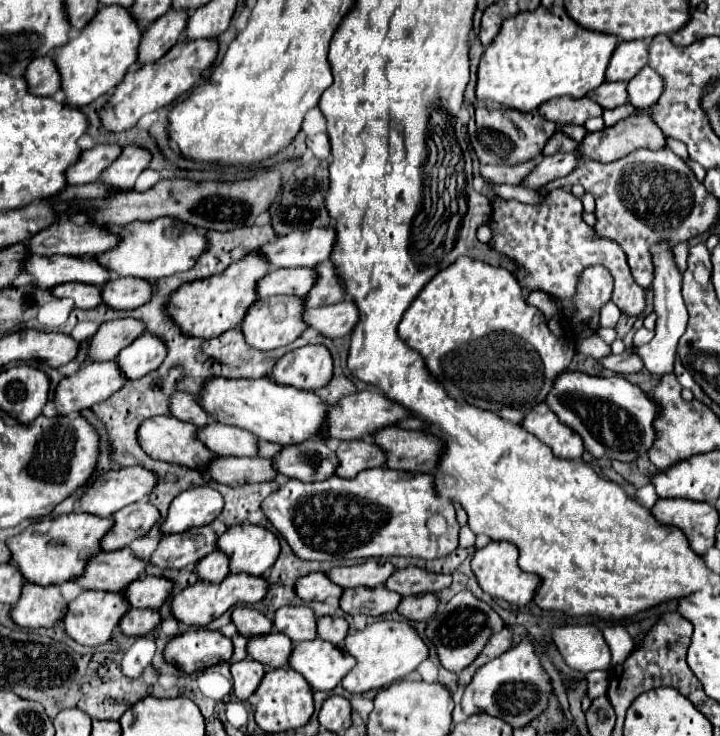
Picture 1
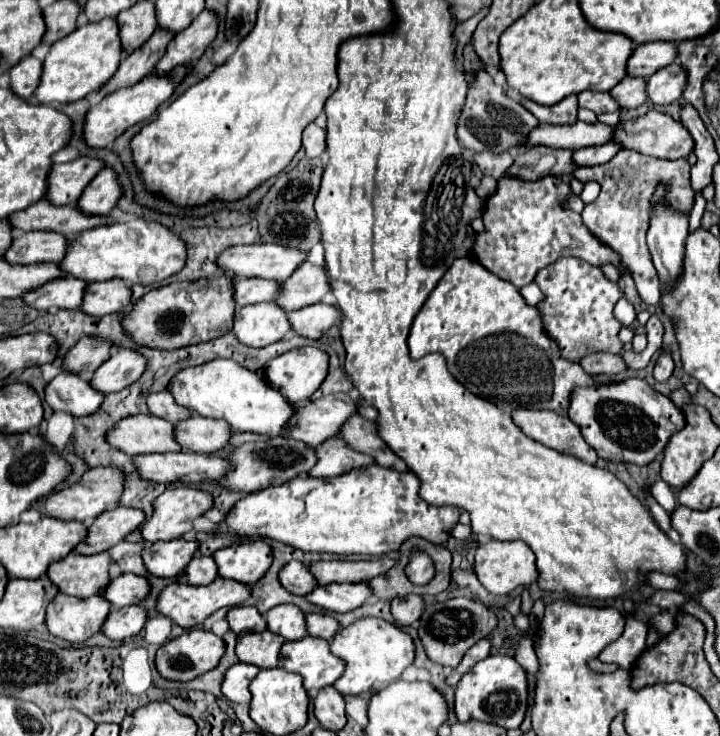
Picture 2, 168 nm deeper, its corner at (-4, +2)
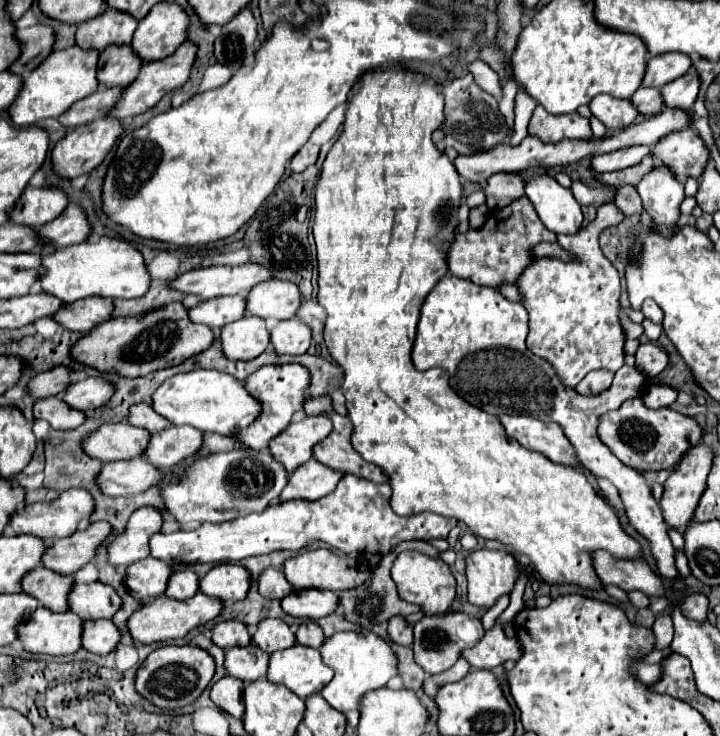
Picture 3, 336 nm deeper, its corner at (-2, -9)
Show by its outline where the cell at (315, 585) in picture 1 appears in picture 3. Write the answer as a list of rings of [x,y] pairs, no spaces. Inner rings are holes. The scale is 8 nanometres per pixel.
[[[267,569],[261,573],[259,577],[259,593],[267,599],[283,599],[287,595],[291,595],[293,585],[287,583],[285,575],[281,569]]]

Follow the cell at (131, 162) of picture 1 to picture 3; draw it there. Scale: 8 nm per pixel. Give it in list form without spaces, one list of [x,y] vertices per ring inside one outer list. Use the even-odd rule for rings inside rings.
[[[69,203],[67,209],[55,221],[39,227],[39,233],[55,247],[67,247],[73,243],[87,241],[91,235],[91,223],[79,203]]]

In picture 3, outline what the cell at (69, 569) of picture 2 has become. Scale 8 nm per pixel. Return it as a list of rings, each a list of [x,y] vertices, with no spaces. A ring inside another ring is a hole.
[[[37,567],[23,577],[21,585],[23,591],[33,595],[41,605],[45,605],[51,611],[63,613],[67,611],[67,595],[71,595],[75,579],[69,575],[53,573],[45,567]]]

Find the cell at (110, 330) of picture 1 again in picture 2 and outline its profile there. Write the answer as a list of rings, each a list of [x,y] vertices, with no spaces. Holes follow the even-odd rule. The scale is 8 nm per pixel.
[[[81,338],[63,358],[63,368],[77,376],[89,378],[109,358],[111,342]]]

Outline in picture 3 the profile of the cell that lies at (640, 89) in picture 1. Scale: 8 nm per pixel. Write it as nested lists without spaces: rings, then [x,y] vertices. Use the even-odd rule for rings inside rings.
[[[695,69],[687,71],[687,75],[681,75],[679,79],[675,79],[675,83],[667,83],[667,87],[661,87],[663,105],[669,109],[687,111],[693,105],[697,93],[699,93],[699,77],[697,77]]]

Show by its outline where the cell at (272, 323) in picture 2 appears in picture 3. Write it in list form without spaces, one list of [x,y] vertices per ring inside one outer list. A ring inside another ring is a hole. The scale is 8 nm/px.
[[[243,317],[235,323],[229,323],[221,329],[223,353],[237,361],[249,361],[259,357],[269,345],[269,331],[263,327],[263,319],[259,317]]]

